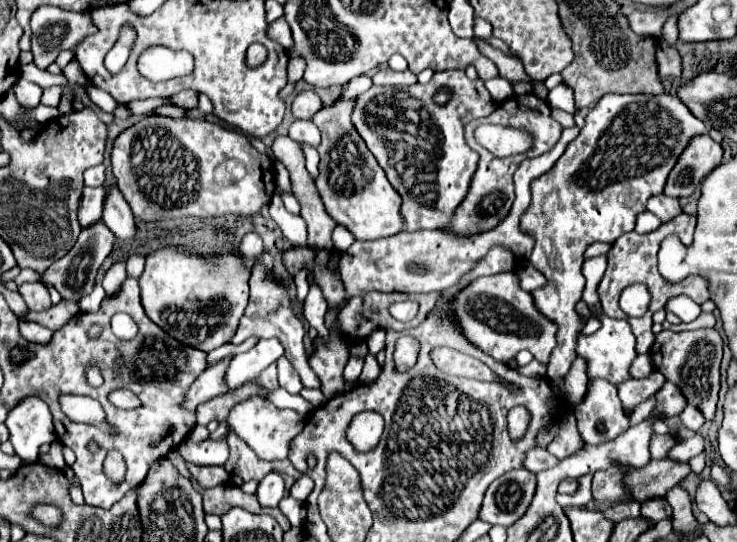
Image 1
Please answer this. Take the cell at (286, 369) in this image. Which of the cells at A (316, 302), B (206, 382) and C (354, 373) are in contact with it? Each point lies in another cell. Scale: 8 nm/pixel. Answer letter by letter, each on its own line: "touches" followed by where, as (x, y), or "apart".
A: apart
B: apart
C: apart

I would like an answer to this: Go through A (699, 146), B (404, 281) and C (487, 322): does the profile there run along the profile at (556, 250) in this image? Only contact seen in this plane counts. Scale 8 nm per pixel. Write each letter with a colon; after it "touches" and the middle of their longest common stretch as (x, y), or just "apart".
A: touches (678, 158)
B: touches (531, 197)
C: touches (551, 322)

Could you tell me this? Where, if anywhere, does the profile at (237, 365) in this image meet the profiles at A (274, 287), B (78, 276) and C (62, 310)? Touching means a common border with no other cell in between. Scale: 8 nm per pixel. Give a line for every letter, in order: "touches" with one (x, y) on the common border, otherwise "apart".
A: touches (278, 339)
B: apart
C: apart

